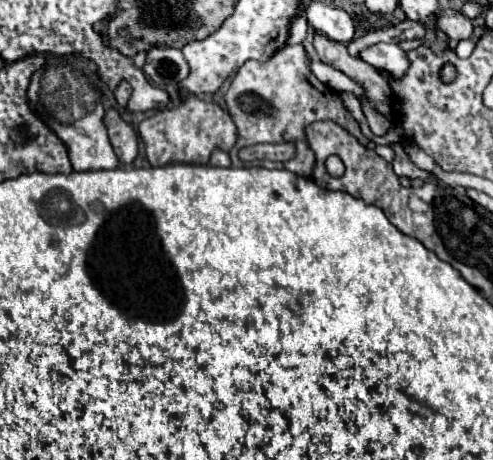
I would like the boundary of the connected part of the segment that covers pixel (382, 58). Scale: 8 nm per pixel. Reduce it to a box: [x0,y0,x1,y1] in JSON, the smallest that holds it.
[360,42,408,78]

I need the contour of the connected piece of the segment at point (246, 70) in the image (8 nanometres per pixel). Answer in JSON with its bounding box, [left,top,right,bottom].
[226,44,368,178]

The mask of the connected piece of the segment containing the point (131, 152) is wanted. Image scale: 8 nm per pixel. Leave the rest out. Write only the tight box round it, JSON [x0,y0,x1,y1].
[104,108,138,164]

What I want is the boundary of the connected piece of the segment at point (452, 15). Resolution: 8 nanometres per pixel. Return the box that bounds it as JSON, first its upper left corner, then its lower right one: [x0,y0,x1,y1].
[436,10,474,40]

